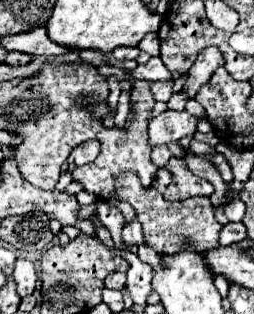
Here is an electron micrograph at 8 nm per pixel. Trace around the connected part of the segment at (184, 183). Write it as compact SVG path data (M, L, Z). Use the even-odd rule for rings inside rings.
M173 156L165 164L165 168L173 174L173 182L167 186L163 194L167 200L185 200L191 196L211 196L213 194L213 186L207 180L193 176L189 168L183 164L183 160Z

